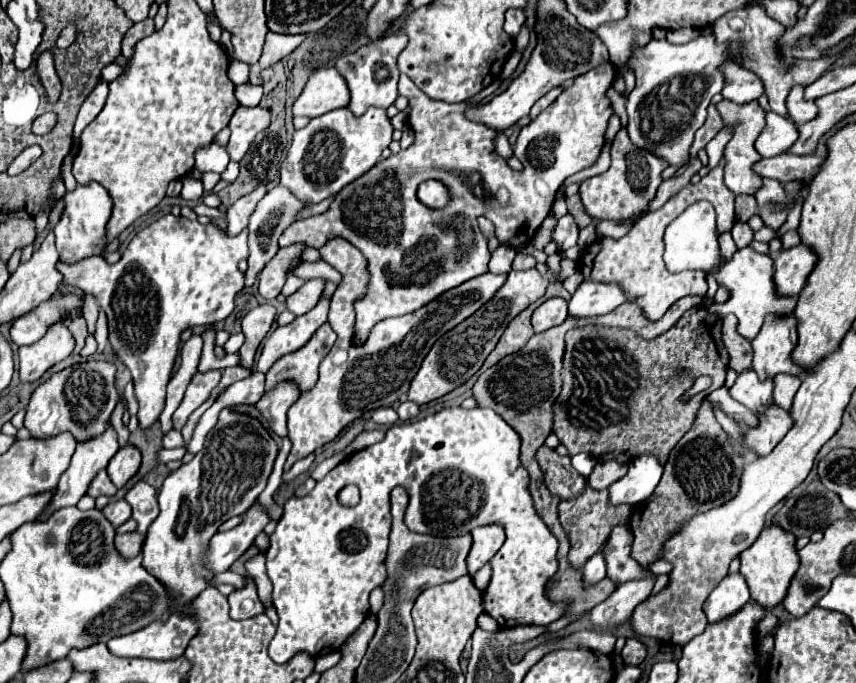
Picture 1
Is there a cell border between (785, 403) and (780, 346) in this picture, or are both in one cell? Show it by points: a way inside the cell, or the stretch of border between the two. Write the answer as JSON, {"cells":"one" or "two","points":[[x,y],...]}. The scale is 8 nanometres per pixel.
{"cells":"two","points":[[774,380],[776,379],[776,376],[780,374],[794,375],[796,378],[801,377]]}

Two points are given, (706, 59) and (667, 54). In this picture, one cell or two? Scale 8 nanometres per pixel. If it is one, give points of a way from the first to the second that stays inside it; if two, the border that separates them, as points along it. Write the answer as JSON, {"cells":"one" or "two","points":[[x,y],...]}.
{"cells":"one","points":[[695,66]]}

